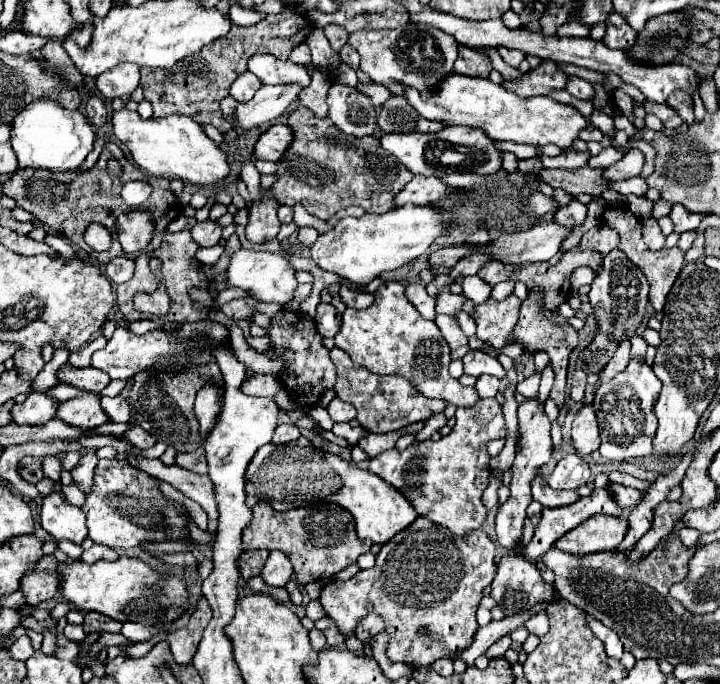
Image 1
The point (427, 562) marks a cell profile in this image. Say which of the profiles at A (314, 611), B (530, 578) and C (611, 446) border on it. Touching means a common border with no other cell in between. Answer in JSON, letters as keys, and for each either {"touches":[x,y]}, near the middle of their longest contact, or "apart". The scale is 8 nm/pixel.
{"A":{"touches":[322,606]},"B":{"touches":[495,573]},"C":"apart"}

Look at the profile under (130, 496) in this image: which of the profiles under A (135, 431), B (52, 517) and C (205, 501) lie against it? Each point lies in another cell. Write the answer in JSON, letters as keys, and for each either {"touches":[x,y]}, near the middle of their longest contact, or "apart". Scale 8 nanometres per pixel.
{"A":"apart","B":{"touches":[85,520]},"C":{"touches":[138,468]}}

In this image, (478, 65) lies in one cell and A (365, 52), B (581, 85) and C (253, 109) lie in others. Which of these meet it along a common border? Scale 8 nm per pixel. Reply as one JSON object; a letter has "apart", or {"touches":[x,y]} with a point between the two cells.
{"A":{"touches":[456,57]},"B":"apart","C":"apart"}

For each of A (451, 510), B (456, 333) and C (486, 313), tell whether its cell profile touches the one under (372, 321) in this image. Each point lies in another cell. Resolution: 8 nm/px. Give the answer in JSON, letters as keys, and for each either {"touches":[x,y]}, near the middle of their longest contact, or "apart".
{"A":{"touches":[470,407]},"B":{"touches":[442,335]},"C":"apart"}

